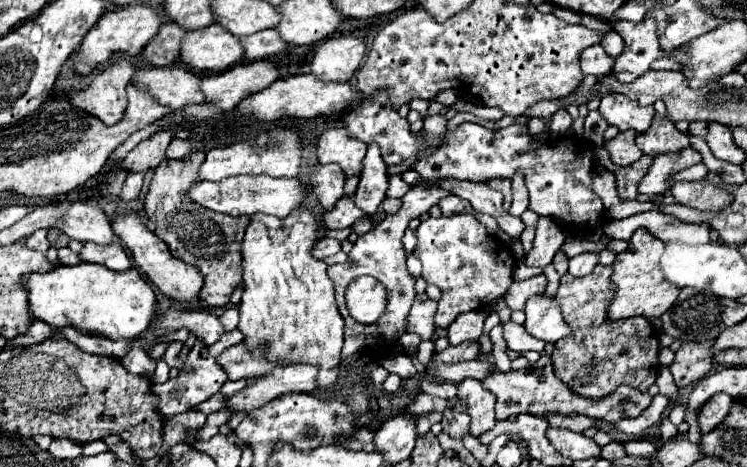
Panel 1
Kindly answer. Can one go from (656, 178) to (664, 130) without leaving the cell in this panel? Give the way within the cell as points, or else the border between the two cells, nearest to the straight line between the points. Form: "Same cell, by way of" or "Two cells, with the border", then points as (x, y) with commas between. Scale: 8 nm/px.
Two cells, with the border (655, 156), (660, 155), (661, 153), (683, 151), (683, 149), (687, 149), (687, 147), (691, 146)

